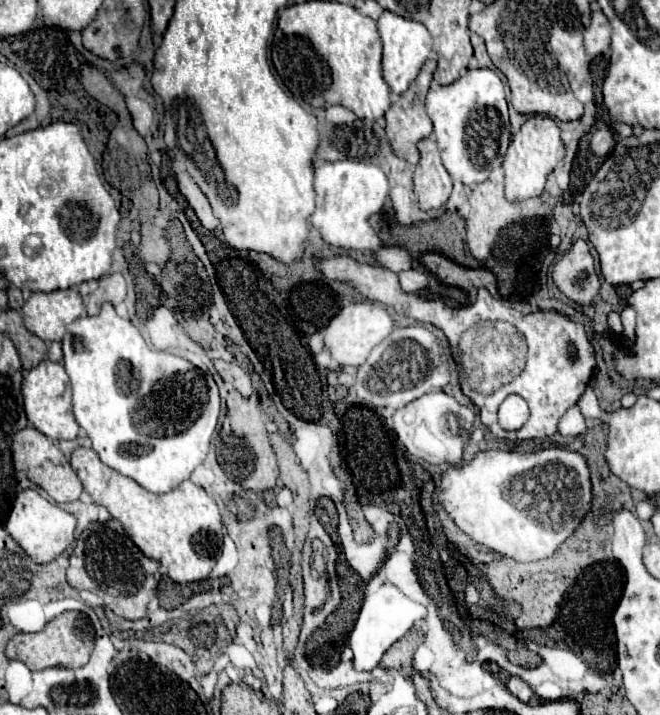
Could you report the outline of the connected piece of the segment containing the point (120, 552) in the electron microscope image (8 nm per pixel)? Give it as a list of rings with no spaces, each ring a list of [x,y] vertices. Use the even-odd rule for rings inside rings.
[[[115,519],[107,523],[91,523],[71,553],[71,565],[67,569],[67,583],[77,589],[89,589],[99,595],[115,615],[123,619],[143,619],[151,597],[161,579],[161,565],[147,559],[139,547],[127,537],[123,525]]]

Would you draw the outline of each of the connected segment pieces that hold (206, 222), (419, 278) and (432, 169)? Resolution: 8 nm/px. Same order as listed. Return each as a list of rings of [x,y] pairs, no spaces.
[[[181,173],[177,181],[179,181],[179,191],[185,195],[185,199],[189,201],[189,205],[197,213],[203,227],[209,231],[215,231],[219,227],[219,219],[213,215],[213,209],[211,209],[207,197],[199,189],[199,185],[193,181],[193,177],[189,173]]]
[[[409,269],[409,271],[401,271],[399,273],[399,283],[401,283],[401,289],[403,291],[409,291],[409,293],[415,293],[419,289],[423,289],[429,281],[429,273],[419,273],[415,269]]]
[[[433,137],[421,139],[417,147],[421,153],[421,161],[417,163],[413,183],[419,207],[421,211],[439,209],[451,195],[451,177],[441,163],[437,143]]]

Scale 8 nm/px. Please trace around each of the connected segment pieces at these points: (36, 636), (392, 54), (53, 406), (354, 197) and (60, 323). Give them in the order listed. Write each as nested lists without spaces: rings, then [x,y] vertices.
[[[77,611],[63,613],[59,619],[51,621],[43,631],[39,633],[17,633],[7,643],[7,657],[23,661],[31,671],[41,671],[47,667],[83,667],[89,661],[89,649],[85,643],[75,635],[73,623],[77,619]]]
[[[383,11],[383,15],[377,21],[377,27],[383,41],[383,79],[393,95],[401,95],[407,91],[411,81],[419,75],[423,63],[429,59],[433,39],[425,25],[393,15],[391,11]]]
[[[49,359],[33,367],[23,379],[23,399],[25,399],[25,413],[27,413],[29,423],[33,423],[35,429],[39,429],[41,433],[45,433],[47,437],[55,441],[75,439],[79,431],[79,425],[75,423],[75,417],[71,411],[71,397],[61,397],[65,393],[67,383],[69,383],[69,377],[63,365]]]
[[[351,159],[325,161],[315,167],[313,187],[317,205],[311,223],[329,245],[347,251],[377,251],[381,247],[377,233],[369,225],[369,217],[379,213],[389,197],[389,181],[379,167]]]
[[[77,287],[49,293],[37,291],[23,305],[25,327],[47,343],[61,341],[65,327],[81,315],[85,315],[85,305]]]

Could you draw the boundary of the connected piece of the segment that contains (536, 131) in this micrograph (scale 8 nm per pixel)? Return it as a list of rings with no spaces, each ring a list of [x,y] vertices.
[[[545,115],[529,117],[517,135],[513,135],[507,155],[503,159],[505,171],[505,197],[511,203],[521,203],[525,199],[539,197],[545,187],[547,175],[555,169],[555,165],[565,157],[565,145],[561,141],[559,125]]]

